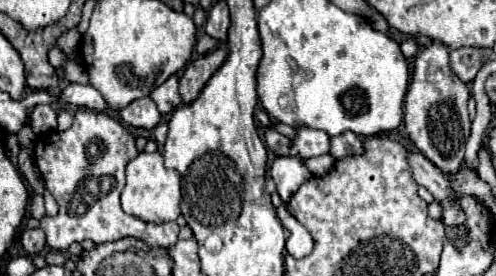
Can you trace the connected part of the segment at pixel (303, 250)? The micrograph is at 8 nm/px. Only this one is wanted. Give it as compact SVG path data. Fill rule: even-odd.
M284 203L278 207L278 217L280 217L282 225L290 231L290 237L286 241L286 251L292 257L306 257L312 251L312 245L314 245L314 241L310 239L310 233L288 213Z

